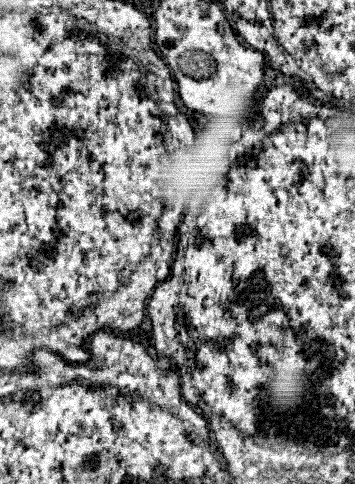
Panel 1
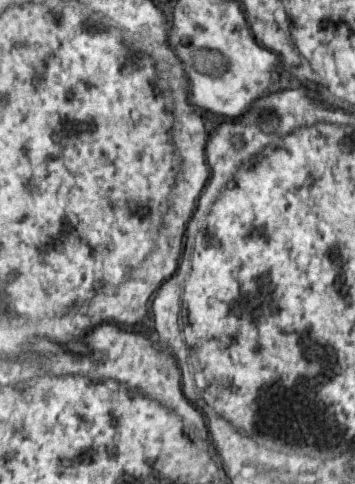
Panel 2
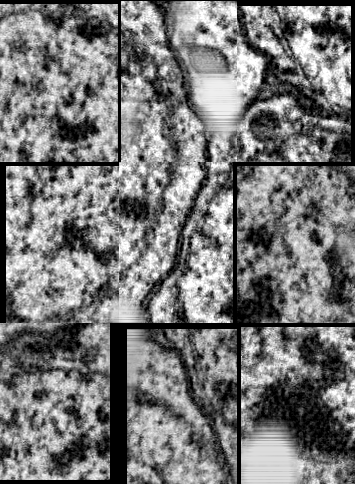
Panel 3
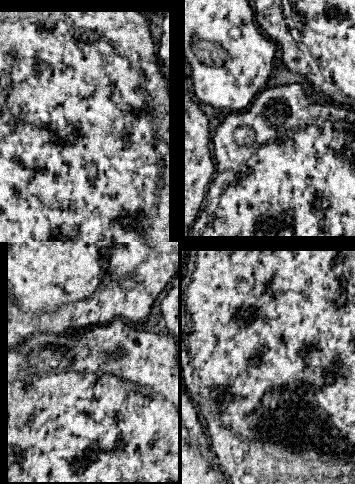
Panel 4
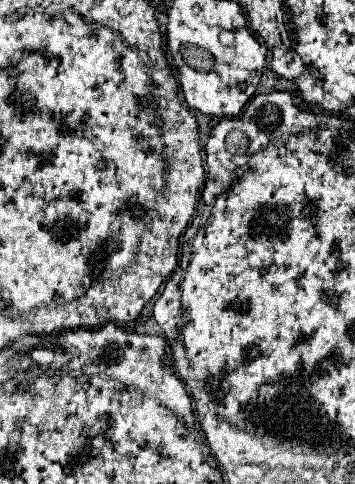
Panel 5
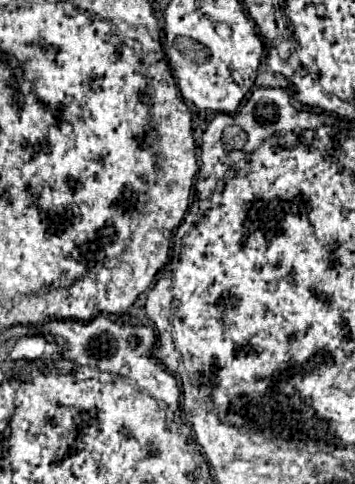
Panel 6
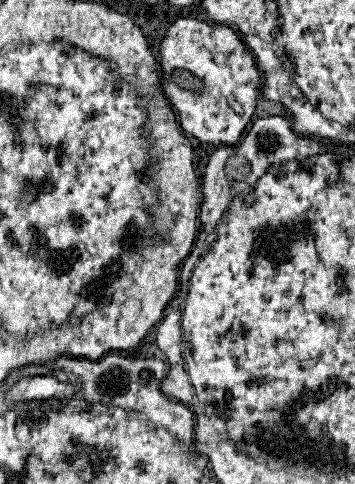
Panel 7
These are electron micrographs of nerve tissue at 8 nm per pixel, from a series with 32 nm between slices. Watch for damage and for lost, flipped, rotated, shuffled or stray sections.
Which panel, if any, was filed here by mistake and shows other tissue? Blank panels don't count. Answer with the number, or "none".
none

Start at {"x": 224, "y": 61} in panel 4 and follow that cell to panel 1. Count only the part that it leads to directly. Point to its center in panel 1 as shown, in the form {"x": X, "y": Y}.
{"x": 217, "y": 75}

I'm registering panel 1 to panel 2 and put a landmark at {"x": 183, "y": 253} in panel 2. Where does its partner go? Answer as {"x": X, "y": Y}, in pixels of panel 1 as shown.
{"x": 176, "y": 255}

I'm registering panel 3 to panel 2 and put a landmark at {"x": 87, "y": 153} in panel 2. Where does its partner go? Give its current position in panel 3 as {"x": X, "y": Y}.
{"x": 87, "y": 157}

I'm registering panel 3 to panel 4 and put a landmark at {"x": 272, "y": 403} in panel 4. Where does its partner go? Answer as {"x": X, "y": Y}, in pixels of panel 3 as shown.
{"x": 272, "y": 399}

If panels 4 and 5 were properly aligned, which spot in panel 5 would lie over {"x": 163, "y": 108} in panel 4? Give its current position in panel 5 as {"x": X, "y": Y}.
{"x": 172, "y": 97}

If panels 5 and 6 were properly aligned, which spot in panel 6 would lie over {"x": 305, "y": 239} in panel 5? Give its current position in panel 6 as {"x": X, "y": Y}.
{"x": 299, "y": 236}

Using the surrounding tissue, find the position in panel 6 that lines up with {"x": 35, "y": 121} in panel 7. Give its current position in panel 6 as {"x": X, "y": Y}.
{"x": 34, "y": 81}

